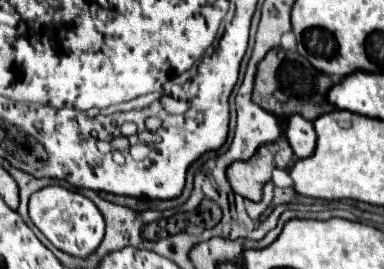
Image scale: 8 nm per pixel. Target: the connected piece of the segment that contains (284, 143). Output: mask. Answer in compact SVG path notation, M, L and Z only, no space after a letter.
M286 122L282 124L282 138L270 144L262 144L258 152L246 162L234 162L228 168L228 180L240 196L258 202L262 200L262 188L270 180L274 168L288 168L292 162L292 148L284 136Z

